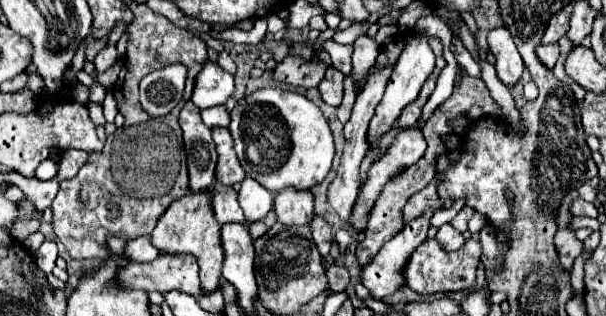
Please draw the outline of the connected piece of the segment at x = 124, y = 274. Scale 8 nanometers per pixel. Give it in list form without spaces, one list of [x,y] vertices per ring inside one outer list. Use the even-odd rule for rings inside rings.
[[[162,254],[154,262],[148,262],[148,264],[130,262],[126,268],[120,270],[118,282],[124,288],[132,288],[132,290],[162,292],[162,294],[166,294],[170,290],[180,290],[180,292],[194,296],[196,300],[200,300],[204,296],[202,282],[200,282],[200,276],[198,276],[198,262],[192,254]]]

